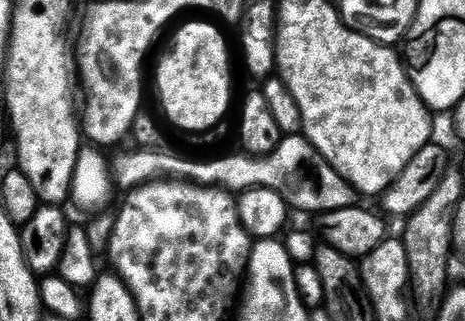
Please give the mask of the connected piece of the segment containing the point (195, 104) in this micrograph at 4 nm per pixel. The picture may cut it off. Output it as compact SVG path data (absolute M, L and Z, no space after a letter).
M189 21L173 37L169 54L157 65L161 109L173 125L200 135L226 120L233 85L229 82L229 45L209 21Z

